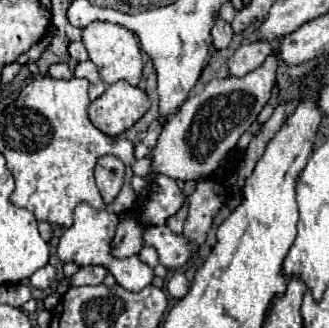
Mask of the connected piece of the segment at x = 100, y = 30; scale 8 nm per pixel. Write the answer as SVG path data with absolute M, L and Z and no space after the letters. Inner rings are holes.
M92 22L86 28L82 28L82 42L88 50L90 60L100 68L100 78L106 84L116 84L118 80L126 80L132 86L138 86L144 64L142 64L142 52L140 52L134 32L118 24Z

